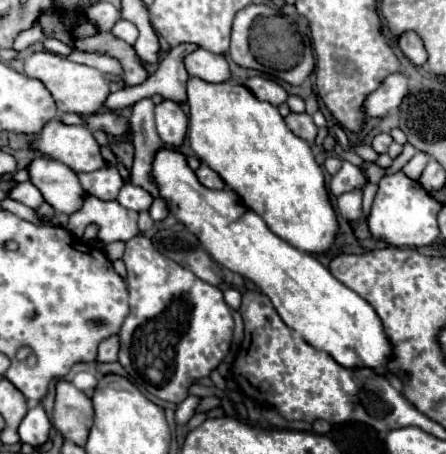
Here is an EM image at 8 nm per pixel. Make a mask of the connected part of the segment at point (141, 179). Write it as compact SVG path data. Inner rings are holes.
M142 99L134 103L130 117L132 125L132 145L134 145L134 163L132 163L132 185L146 189L152 197L158 197L158 185L152 179L152 161L154 155L162 149L162 141L154 125L154 103L152 99Z

